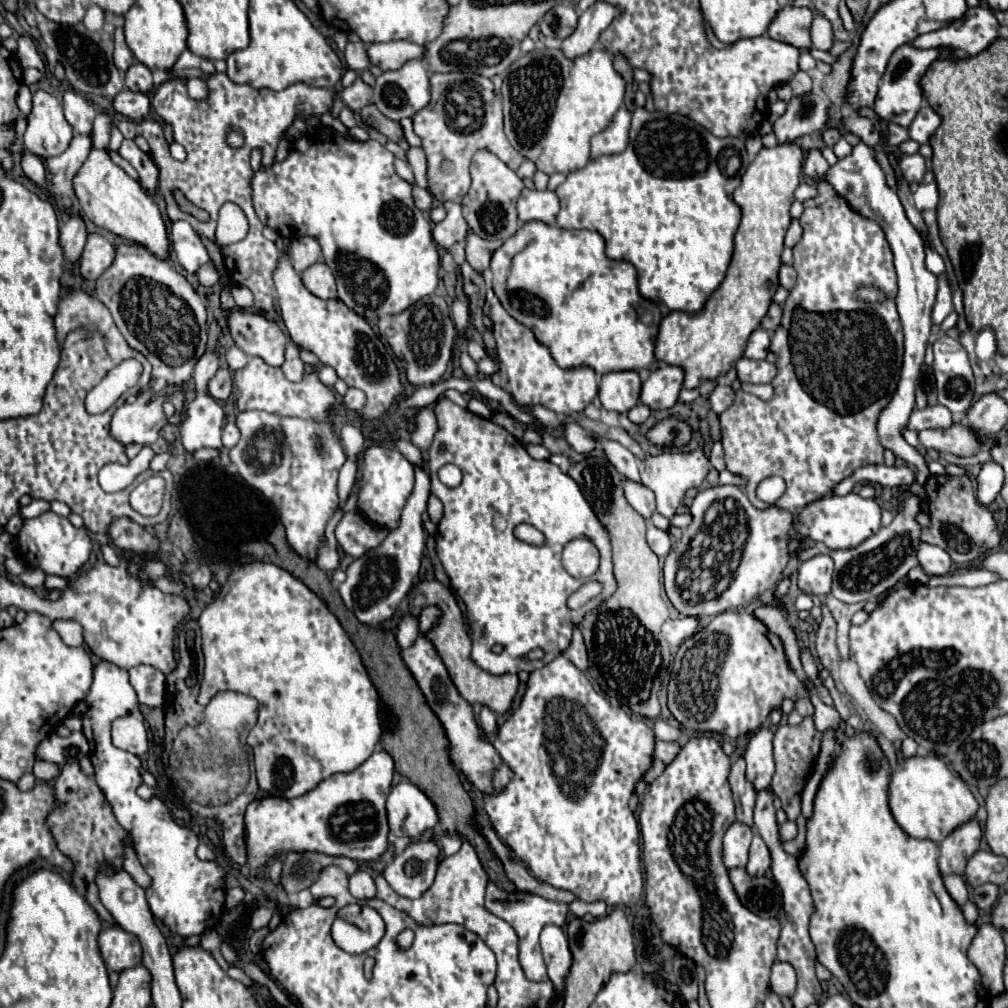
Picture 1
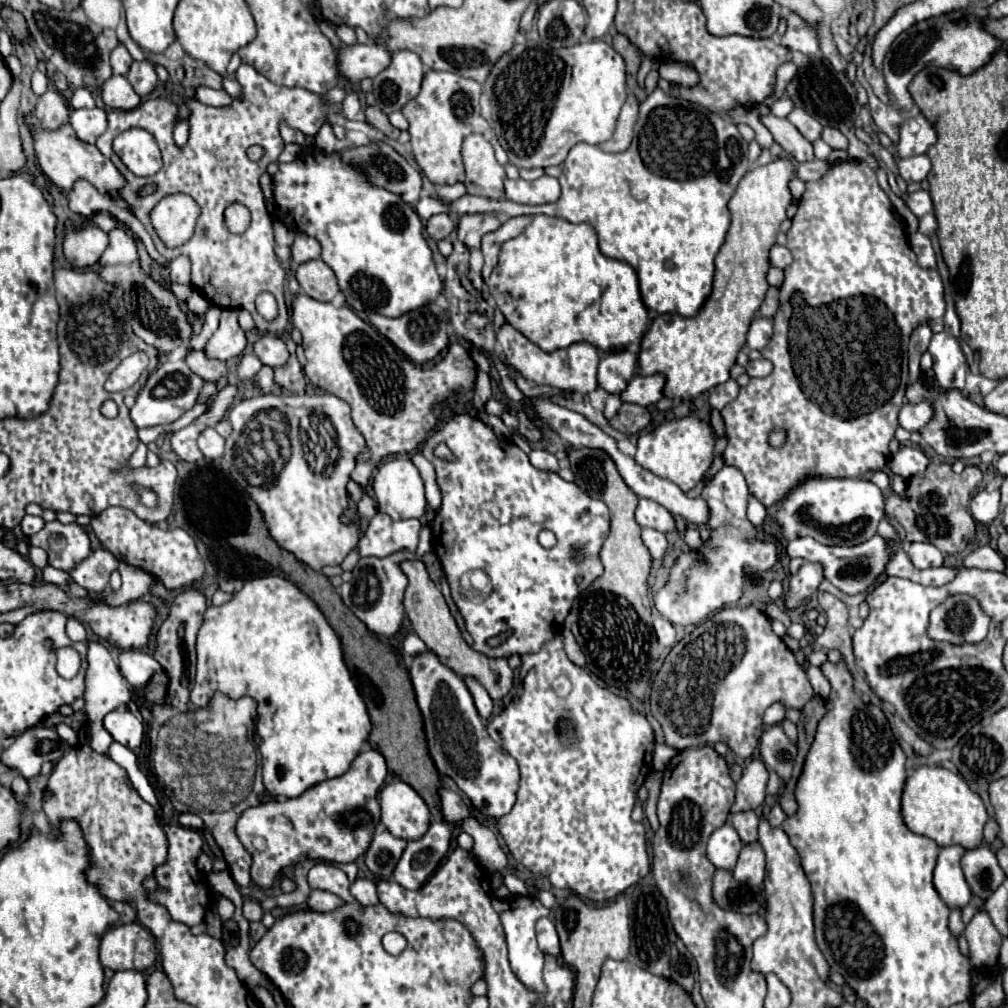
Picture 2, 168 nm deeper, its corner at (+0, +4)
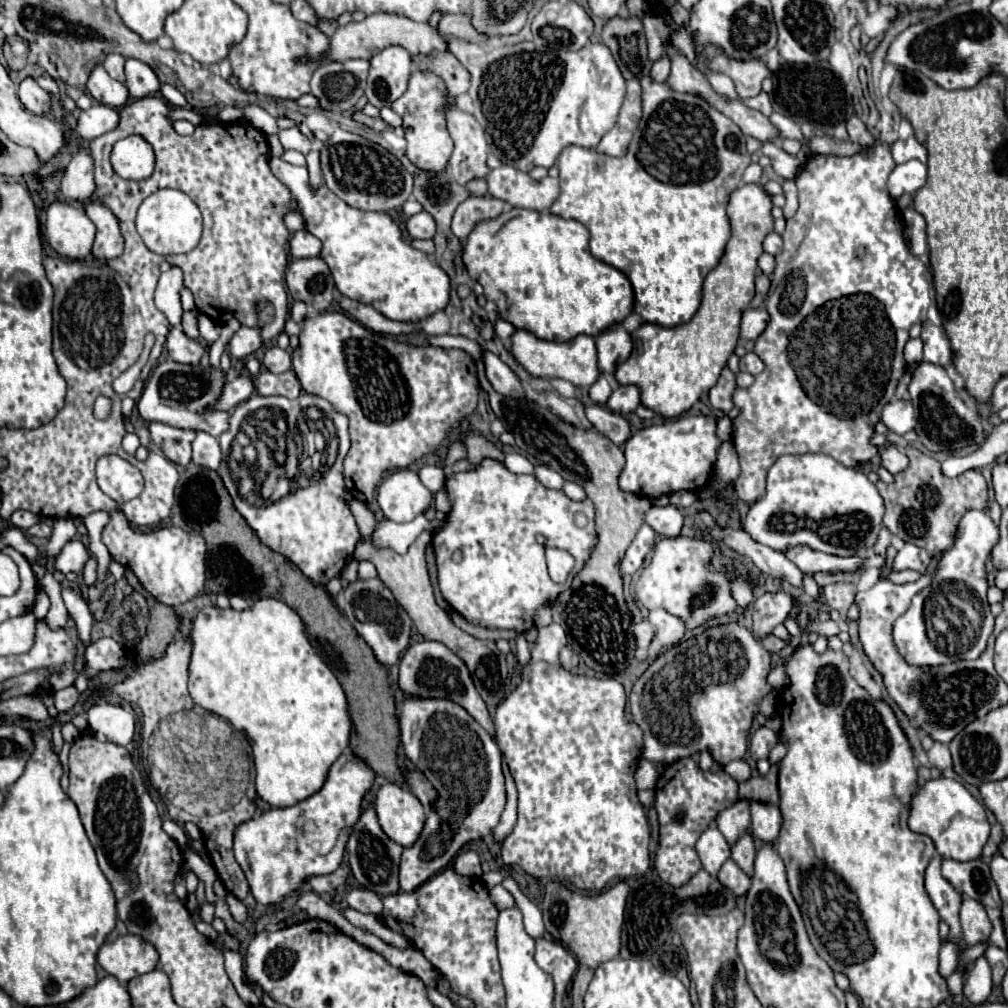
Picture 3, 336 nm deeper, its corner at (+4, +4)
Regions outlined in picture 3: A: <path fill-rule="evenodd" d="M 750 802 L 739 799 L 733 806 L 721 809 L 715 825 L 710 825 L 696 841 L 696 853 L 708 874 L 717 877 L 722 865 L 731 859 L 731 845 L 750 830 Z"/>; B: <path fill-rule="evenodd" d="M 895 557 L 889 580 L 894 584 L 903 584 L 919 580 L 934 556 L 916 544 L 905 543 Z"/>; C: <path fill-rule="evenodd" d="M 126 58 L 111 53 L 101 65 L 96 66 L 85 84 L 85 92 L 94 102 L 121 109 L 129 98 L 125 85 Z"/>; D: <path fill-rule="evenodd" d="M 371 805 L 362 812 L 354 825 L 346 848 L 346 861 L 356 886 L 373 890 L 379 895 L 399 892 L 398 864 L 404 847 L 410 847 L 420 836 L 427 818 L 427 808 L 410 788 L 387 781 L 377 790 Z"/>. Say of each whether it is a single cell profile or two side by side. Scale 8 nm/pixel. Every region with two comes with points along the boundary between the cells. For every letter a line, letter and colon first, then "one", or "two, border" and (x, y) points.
A: two, border (715, 824), (722, 835), (730, 845)
B: two, border (892, 569), (909, 568), (922, 574)
C: two, border (101, 65), (111, 77), (124, 83)
D: two, border (372, 804), (381, 829), (403, 847)

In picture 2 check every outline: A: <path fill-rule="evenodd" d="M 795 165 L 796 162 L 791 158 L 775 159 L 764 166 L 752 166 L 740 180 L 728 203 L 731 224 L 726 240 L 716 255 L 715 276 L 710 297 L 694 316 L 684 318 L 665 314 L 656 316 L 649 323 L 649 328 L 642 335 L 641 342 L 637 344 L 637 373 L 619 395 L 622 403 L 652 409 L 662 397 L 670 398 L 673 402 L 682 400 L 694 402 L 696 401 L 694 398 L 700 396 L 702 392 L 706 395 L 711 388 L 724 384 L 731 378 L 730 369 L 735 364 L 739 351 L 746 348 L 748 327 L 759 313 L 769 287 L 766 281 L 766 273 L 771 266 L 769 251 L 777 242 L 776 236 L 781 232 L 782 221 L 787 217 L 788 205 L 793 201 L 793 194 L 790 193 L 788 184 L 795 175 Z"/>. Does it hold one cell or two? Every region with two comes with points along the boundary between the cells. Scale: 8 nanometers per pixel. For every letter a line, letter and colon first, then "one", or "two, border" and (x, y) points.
A: two, border (636, 374), (652, 375), (659, 373), (664, 378), (663, 396)

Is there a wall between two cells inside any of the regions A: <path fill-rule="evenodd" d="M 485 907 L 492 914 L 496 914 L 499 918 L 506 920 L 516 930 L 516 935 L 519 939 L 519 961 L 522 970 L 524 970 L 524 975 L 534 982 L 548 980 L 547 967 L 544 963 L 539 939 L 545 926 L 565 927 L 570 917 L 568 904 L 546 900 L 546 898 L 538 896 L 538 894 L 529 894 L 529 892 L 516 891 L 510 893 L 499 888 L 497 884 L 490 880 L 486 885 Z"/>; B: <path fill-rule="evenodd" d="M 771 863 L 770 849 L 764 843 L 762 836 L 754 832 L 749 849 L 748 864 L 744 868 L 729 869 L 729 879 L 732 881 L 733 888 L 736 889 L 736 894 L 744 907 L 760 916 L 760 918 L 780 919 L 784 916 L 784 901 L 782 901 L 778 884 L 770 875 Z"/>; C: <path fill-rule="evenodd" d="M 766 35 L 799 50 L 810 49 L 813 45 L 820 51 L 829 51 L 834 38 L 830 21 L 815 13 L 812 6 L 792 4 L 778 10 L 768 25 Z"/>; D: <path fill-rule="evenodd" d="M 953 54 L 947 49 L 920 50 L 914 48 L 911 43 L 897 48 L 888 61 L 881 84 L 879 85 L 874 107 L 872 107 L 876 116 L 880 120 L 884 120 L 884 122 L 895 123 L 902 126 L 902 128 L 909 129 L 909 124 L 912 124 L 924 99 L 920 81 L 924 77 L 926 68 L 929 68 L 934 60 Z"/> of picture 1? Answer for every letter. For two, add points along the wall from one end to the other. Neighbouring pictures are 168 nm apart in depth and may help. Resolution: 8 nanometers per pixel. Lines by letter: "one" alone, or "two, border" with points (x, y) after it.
A: one
B: two, border (746, 867), (745, 870), (750, 875), (769, 874)
C: two, border (815, 13), (812, 16), (810, 26), (812, 44)
D: one

